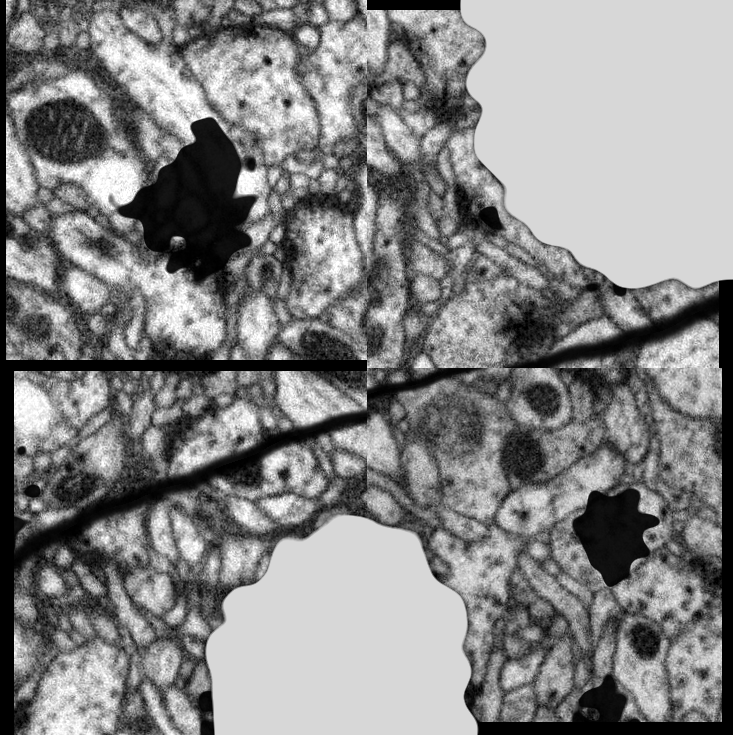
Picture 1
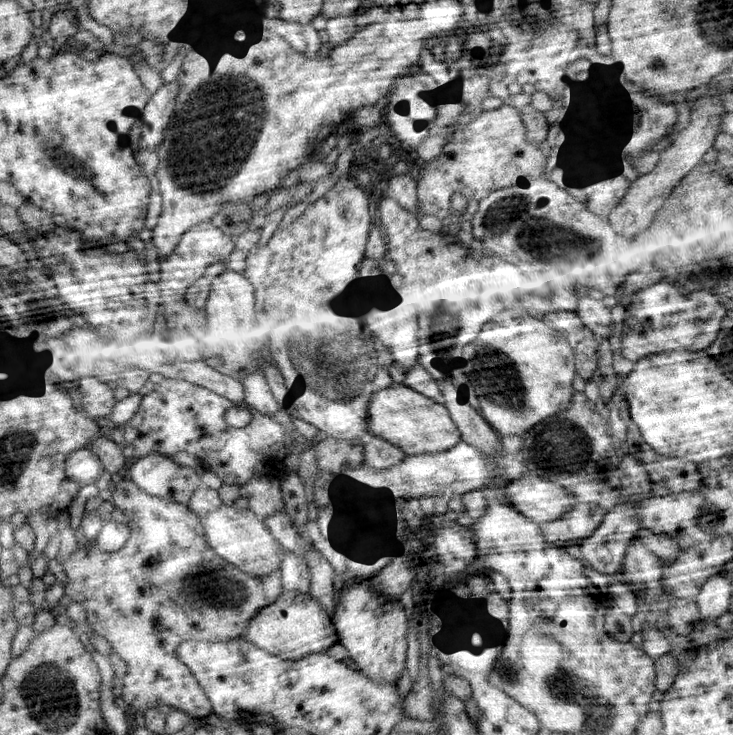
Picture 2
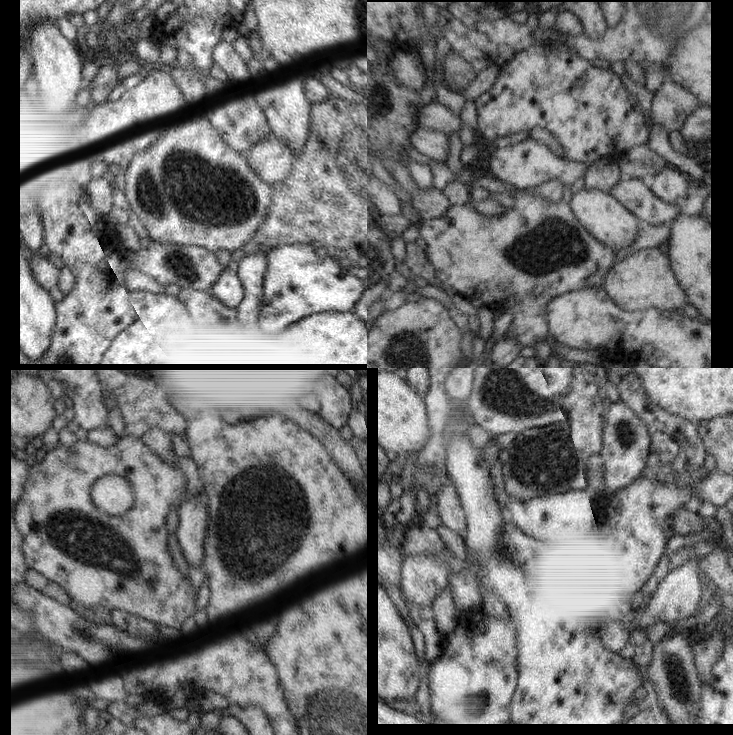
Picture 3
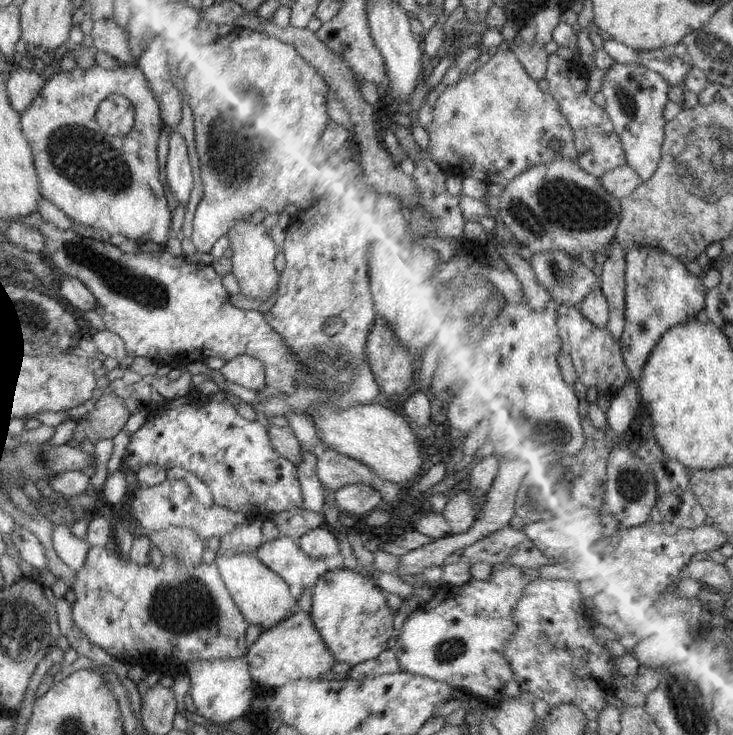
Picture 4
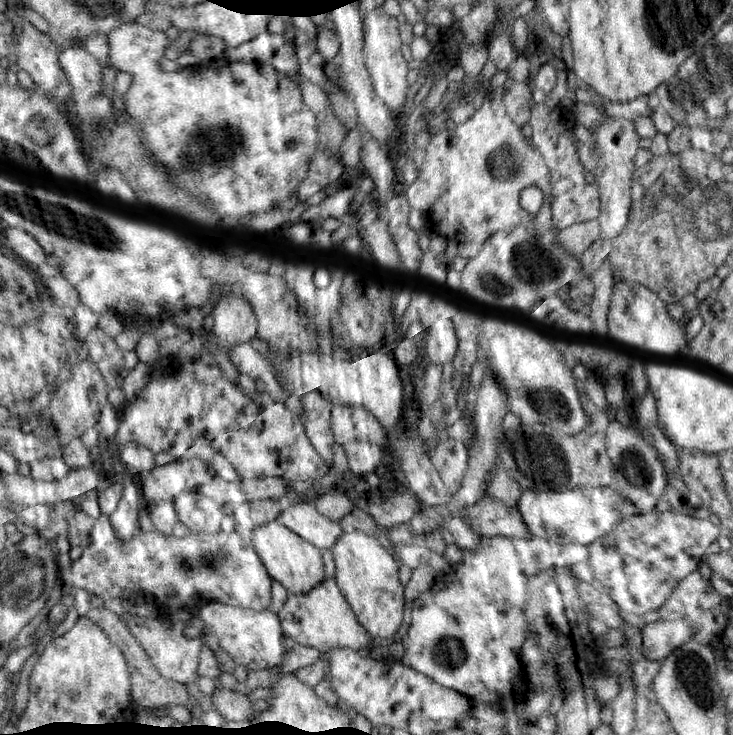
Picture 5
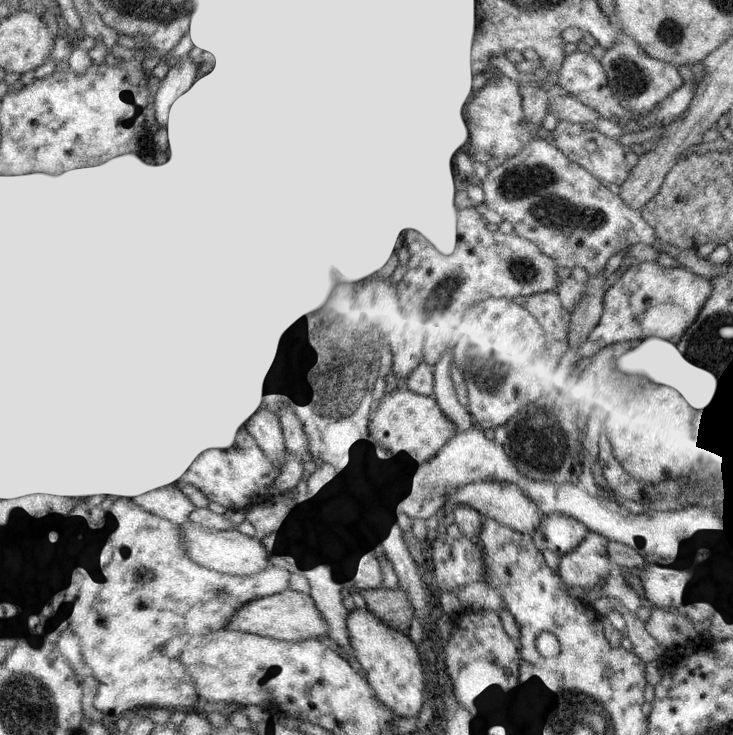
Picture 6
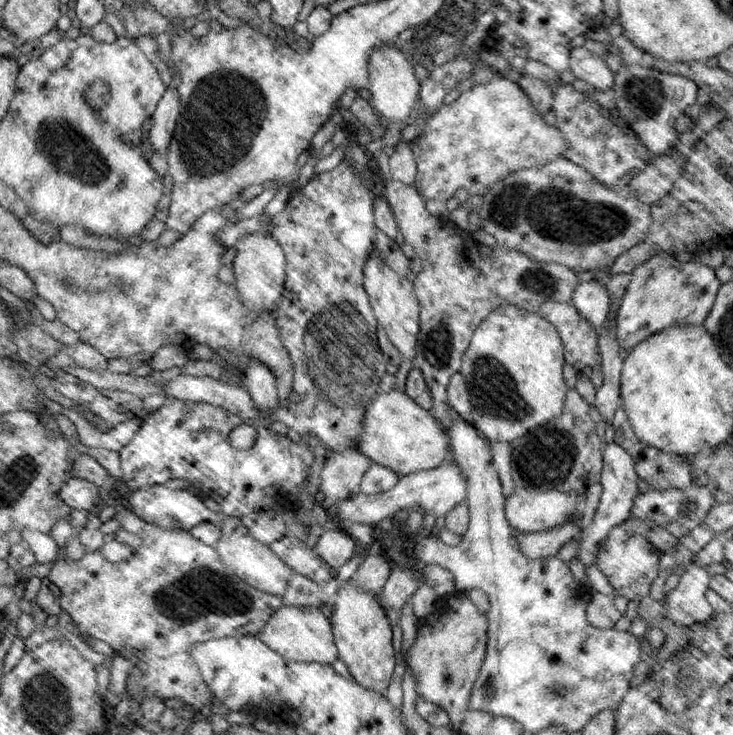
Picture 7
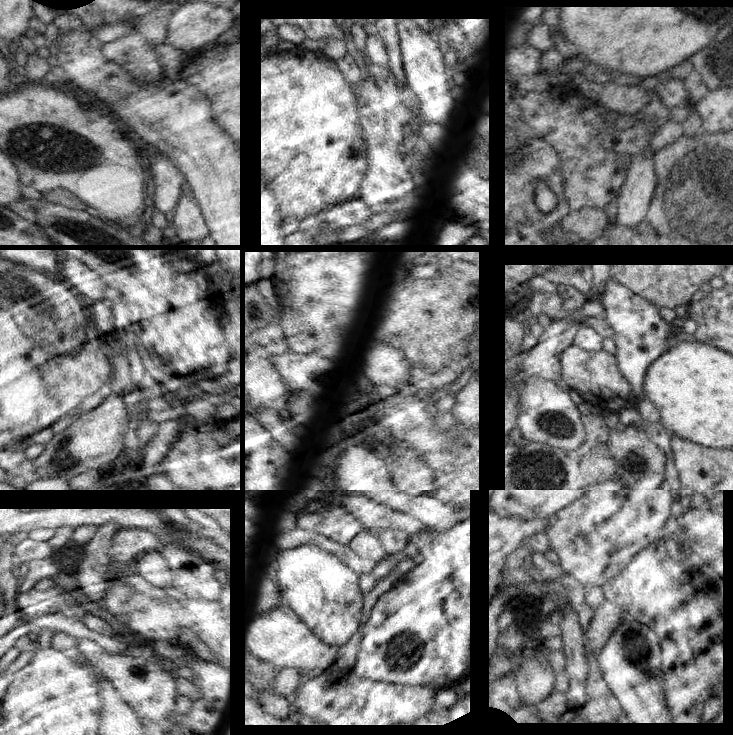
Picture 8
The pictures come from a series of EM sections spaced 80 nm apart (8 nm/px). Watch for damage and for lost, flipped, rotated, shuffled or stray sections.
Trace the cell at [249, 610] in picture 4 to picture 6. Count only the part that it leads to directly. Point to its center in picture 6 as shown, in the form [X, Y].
[229, 552]

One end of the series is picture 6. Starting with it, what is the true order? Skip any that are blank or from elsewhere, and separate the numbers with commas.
6, 2, 7, 3, 4, 5, 8, 1

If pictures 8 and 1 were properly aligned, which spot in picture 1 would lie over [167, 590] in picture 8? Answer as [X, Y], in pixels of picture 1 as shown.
[167, 551]

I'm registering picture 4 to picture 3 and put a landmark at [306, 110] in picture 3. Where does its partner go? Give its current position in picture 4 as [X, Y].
[657, 132]

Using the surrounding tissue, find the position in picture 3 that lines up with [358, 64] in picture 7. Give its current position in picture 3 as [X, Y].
[25, 55]

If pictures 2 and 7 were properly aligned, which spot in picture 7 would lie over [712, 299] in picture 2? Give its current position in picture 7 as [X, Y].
[712, 269]

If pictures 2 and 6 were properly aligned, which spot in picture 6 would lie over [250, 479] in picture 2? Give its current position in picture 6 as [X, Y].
[252, 510]

